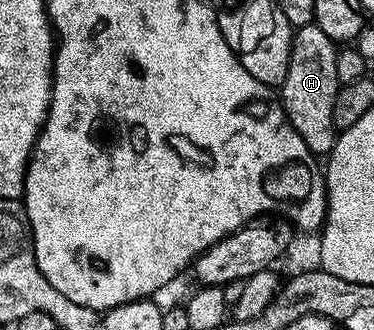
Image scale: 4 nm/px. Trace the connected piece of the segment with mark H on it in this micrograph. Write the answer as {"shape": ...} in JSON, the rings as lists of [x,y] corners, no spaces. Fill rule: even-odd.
{"shape":[[[311,24],[297,27],[290,49],[288,76],[280,87],[280,101],[286,120],[292,124],[292,128],[296,128],[300,140],[304,140],[304,144],[308,144],[316,156],[329,155],[336,137],[332,108],[336,104],[340,85],[336,76],[338,51],[339,47],[331,38],[324,36],[318,26]]]}

